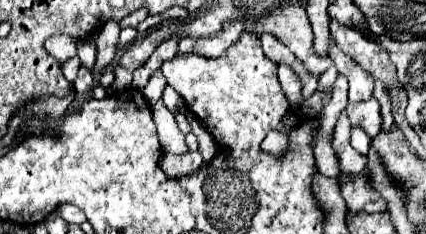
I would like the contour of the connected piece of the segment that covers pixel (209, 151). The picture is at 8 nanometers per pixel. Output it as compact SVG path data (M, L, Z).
M187 111L187 121L189 121L189 125L191 125L191 131L193 131L195 137L199 139L199 153L203 155L205 161L211 161L211 159L217 155L217 143L213 141L211 133L207 131L207 127L205 127L199 119L195 119L191 111Z

